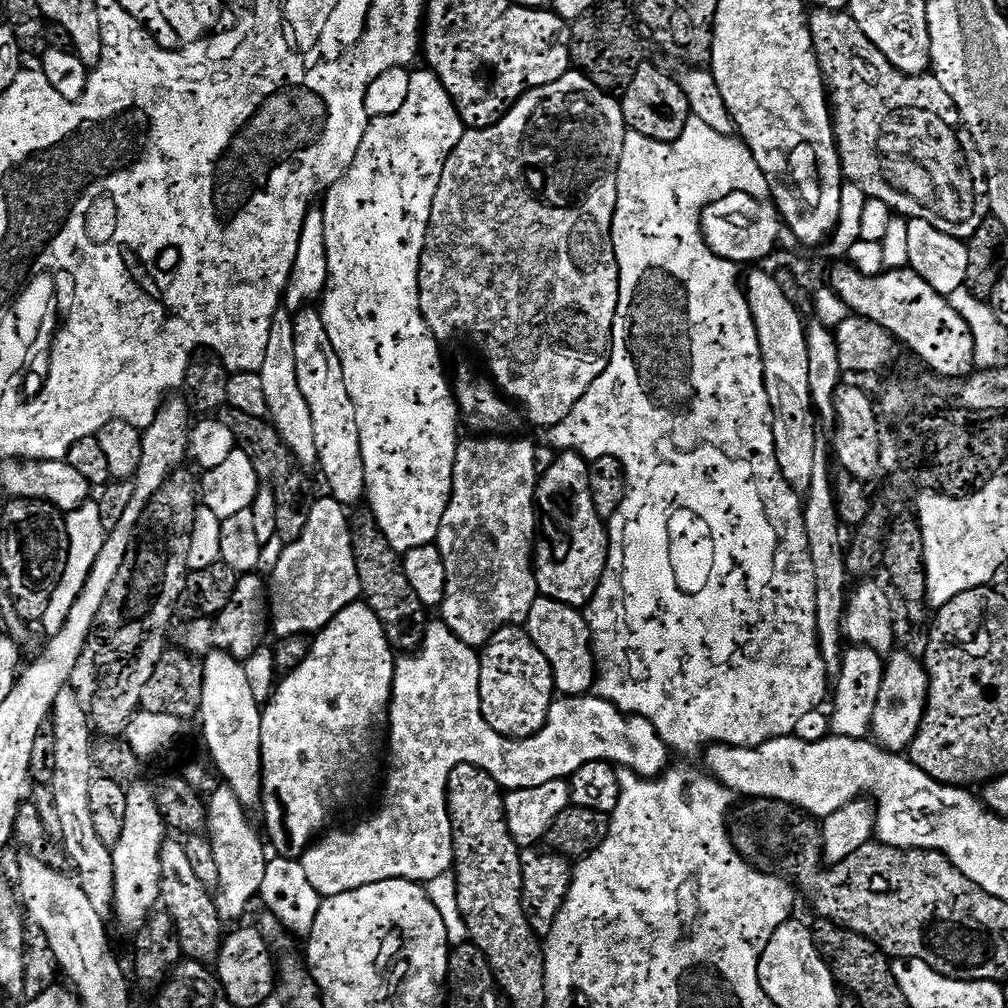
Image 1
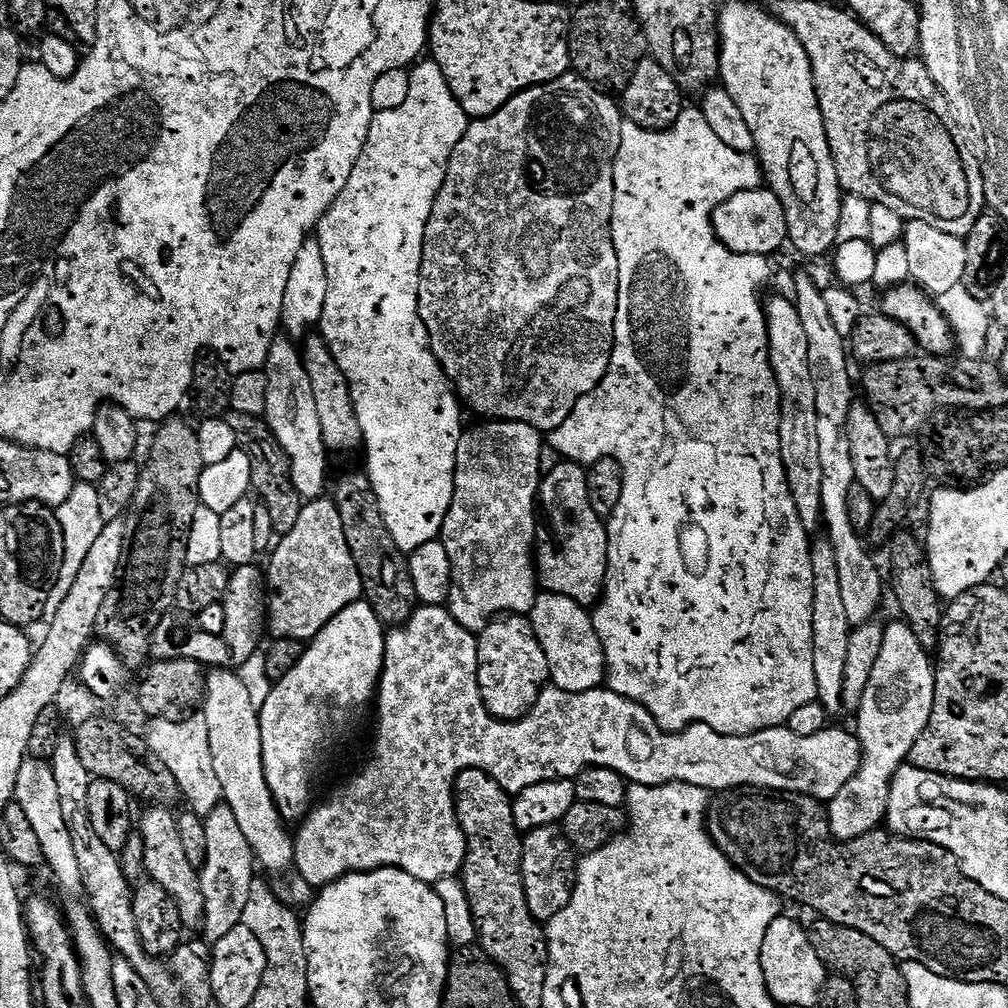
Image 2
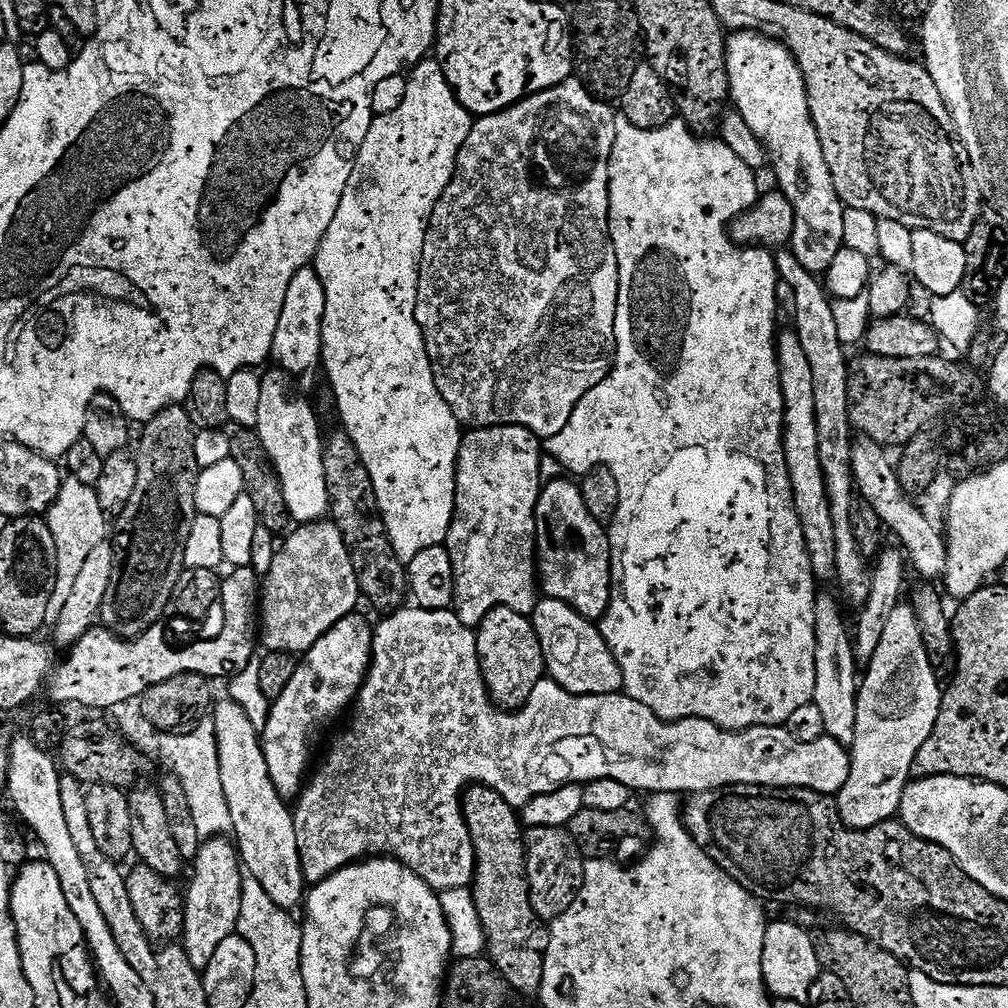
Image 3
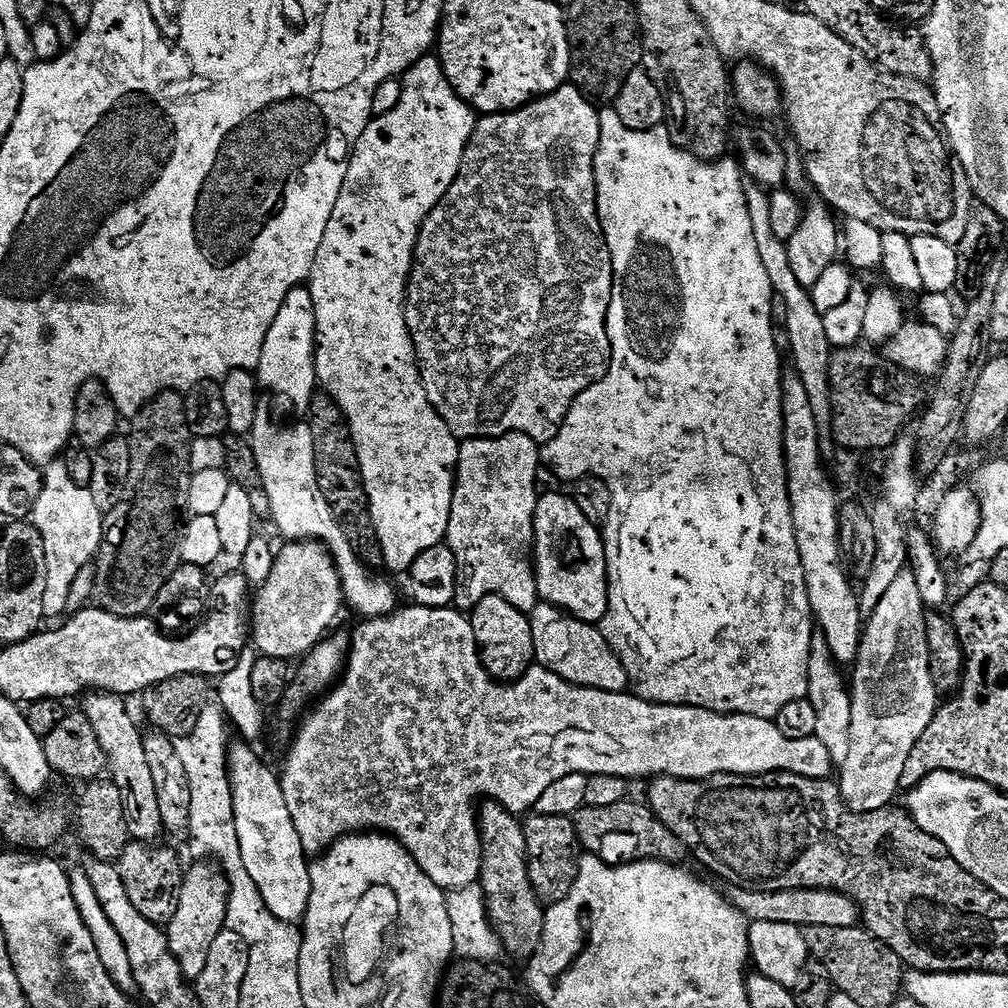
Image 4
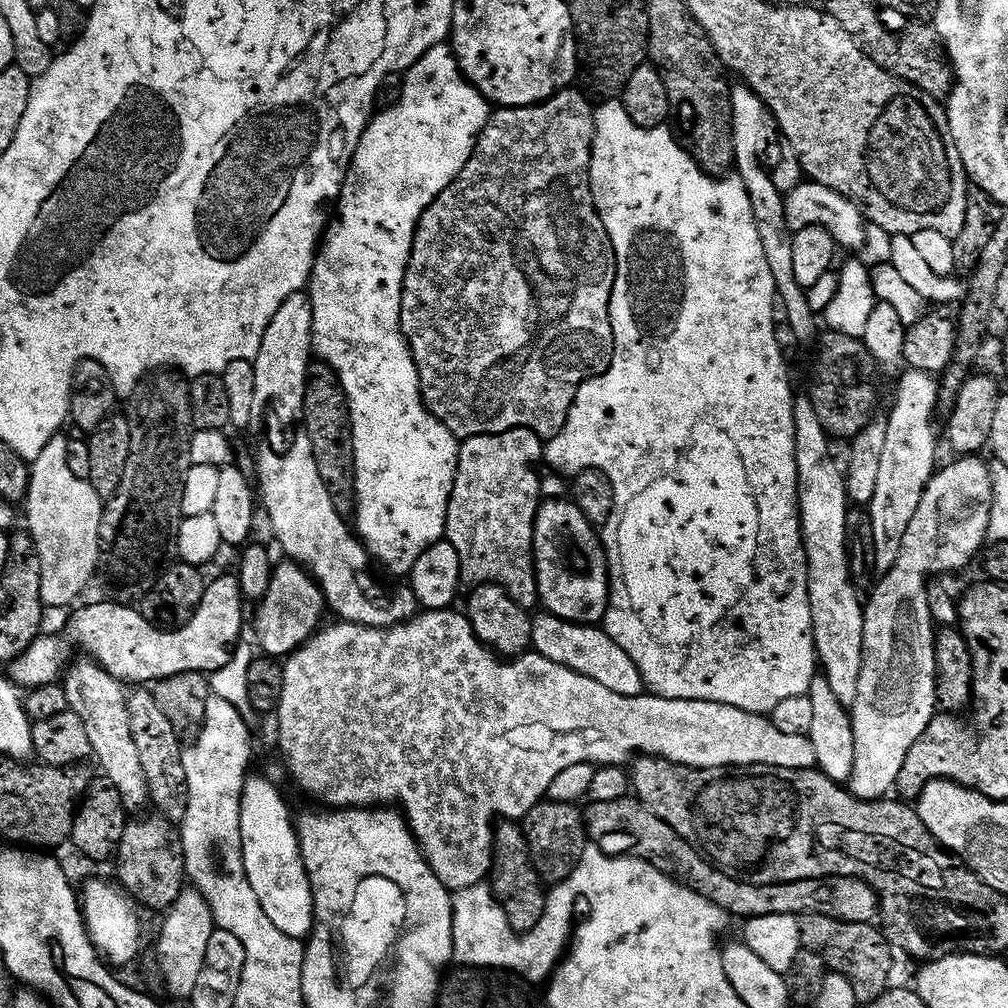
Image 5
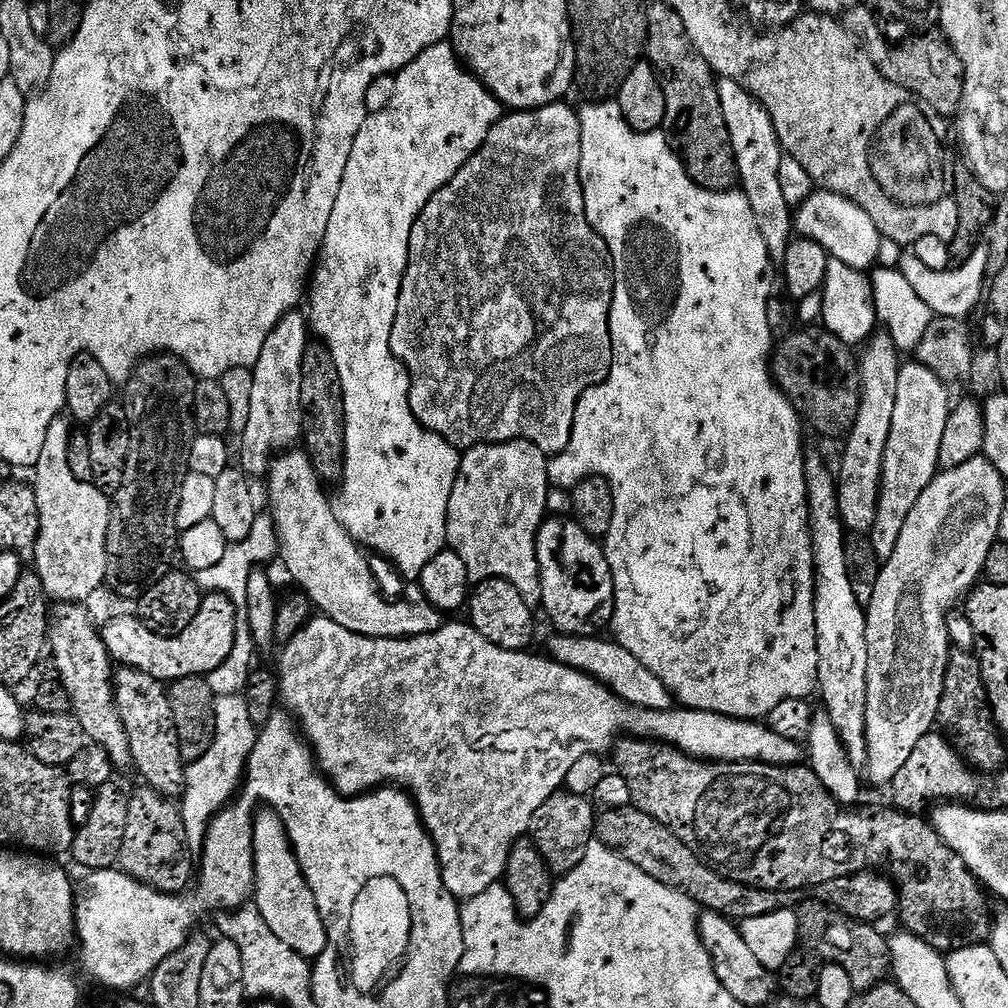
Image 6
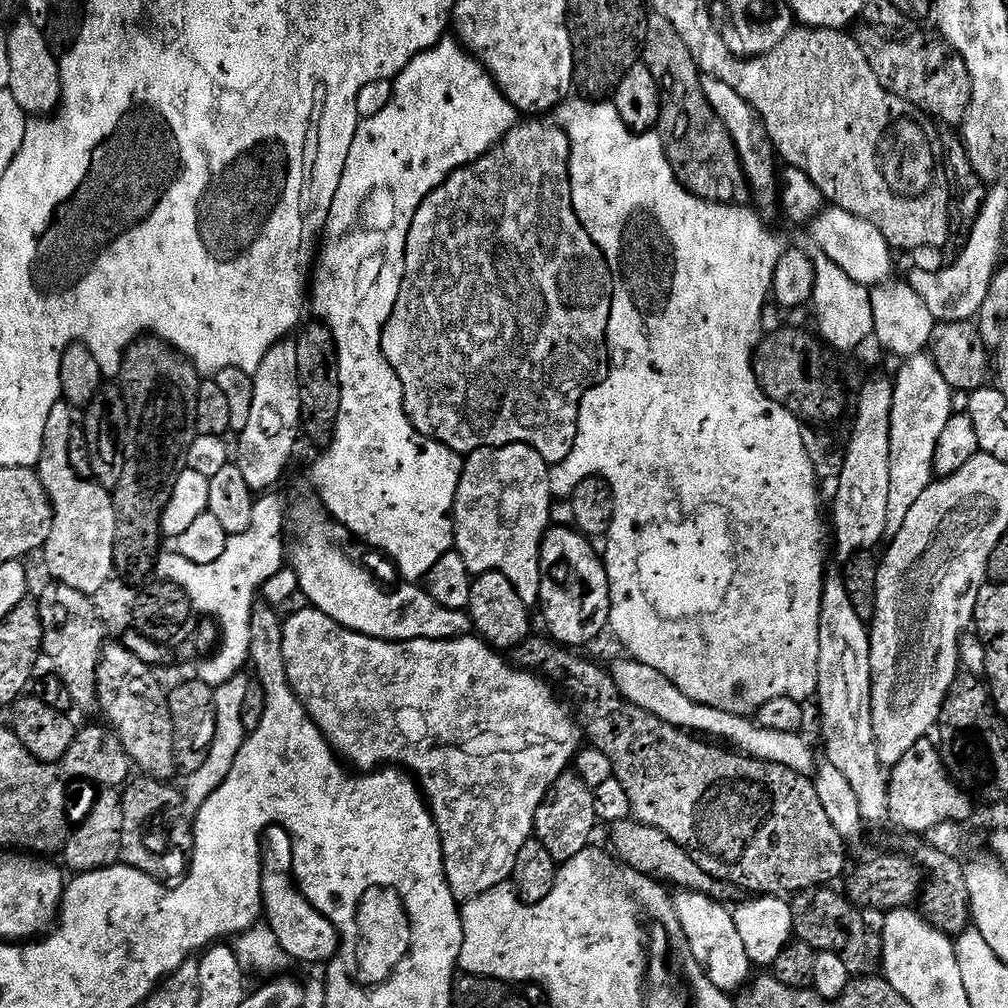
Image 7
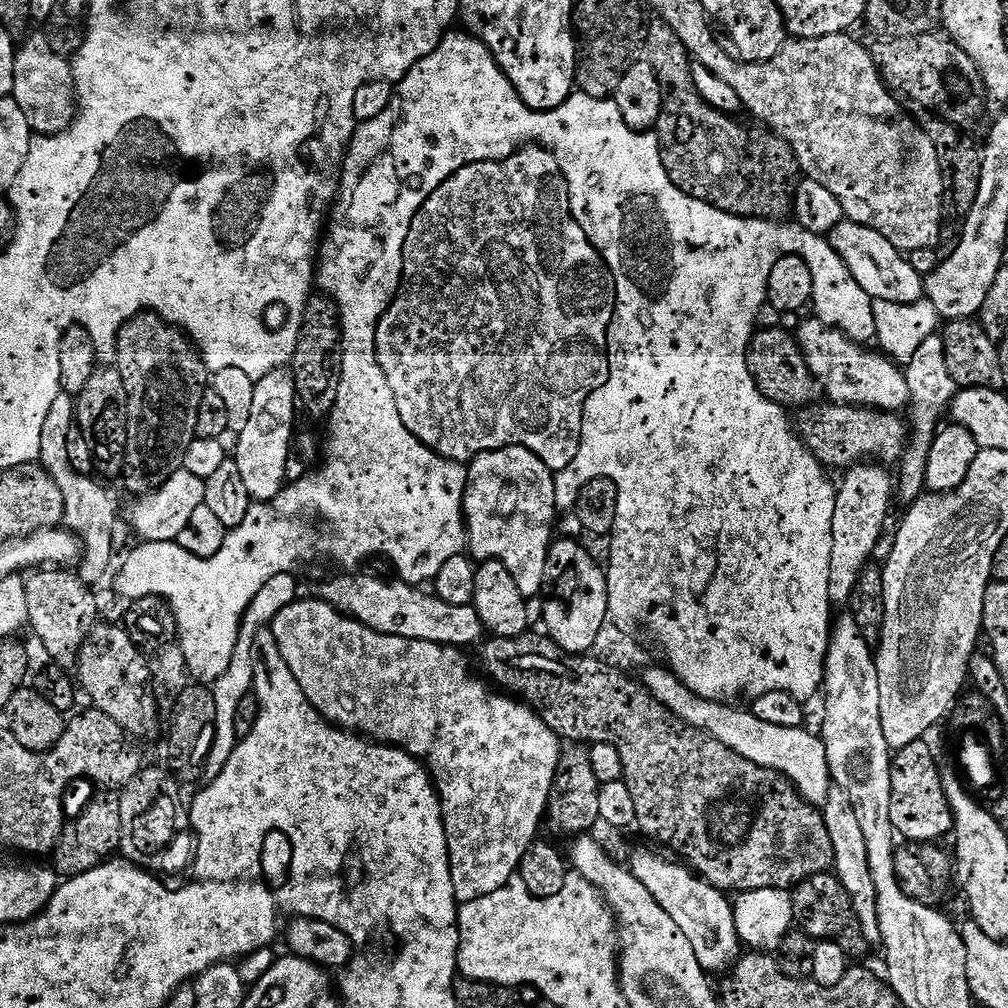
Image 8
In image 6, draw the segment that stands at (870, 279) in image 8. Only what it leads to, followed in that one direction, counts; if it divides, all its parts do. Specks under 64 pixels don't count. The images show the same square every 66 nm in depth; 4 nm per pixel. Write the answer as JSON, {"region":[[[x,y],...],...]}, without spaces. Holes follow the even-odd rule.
{"region":[[[817,189],[794,212],[794,232],[797,237],[813,240],[825,248],[831,259],[852,269],[867,271],[878,261],[884,239],[878,228],[857,204],[832,191]],[[876,261],[876,262],[875,262]]]}

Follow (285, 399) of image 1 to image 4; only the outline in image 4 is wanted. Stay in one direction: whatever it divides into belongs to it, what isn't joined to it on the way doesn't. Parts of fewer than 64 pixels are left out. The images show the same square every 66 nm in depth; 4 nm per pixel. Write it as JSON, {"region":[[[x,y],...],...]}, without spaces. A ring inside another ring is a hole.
{"region":[[[260,402],[257,406],[257,416],[254,418],[253,428],[250,433],[250,443],[252,453],[256,459],[256,465],[260,470],[262,484],[266,490],[266,496],[270,498],[271,523],[276,523],[276,528],[285,537],[285,541],[315,541],[326,546],[335,561],[336,568],[340,572],[341,586],[344,590],[344,599],[347,607],[352,607],[360,615],[360,618],[379,618],[391,616],[397,611],[396,592],[384,580],[375,580],[368,576],[364,569],[361,557],[355,548],[350,546],[344,531],[338,526],[338,522],[332,517],[330,506],[318,486],[318,474],[316,473],[316,463],[314,462],[314,434],[310,430],[307,422],[300,424],[288,424],[285,428],[279,428],[272,421],[272,408],[266,402]]]}

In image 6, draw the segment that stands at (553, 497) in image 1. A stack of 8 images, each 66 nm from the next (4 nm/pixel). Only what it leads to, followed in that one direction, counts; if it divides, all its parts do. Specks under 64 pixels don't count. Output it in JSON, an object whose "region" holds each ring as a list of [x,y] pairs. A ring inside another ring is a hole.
{"region":[[[549,515],[540,525],[536,535],[536,557],[540,571],[540,598],[544,604],[544,612],[552,619],[552,624],[560,634],[584,634],[600,620],[600,611],[609,607],[613,599],[612,571],[608,565],[608,558],[601,541],[591,536],[574,518]]]}

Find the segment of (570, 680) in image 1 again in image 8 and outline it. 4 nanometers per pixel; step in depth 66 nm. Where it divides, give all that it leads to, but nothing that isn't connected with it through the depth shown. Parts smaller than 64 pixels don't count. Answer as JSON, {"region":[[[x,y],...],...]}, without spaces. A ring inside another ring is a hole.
{"region":[[[667,666],[645,668],[642,672],[642,683],[644,689],[655,700],[662,702],[662,706],[666,706],[666,710],[670,710],[673,716],[678,717],[682,722],[686,722],[690,728],[702,730],[706,734],[710,734],[710,738],[718,738],[718,742],[722,742],[722,746],[730,746],[730,750],[734,750],[734,754],[742,754],[742,758],[746,758],[750,763],[769,768],[785,776],[800,791],[800,797],[807,800],[809,804],[822,806],[828,800],[829,790],[832,787],[832,776],[829,774],[826,746],[817,733],[815,736],[814,733],[807,732],[807,727],[804,726],[791,729],[787,726],[774,726],[773,723],[762,722],[761,719],[755,717],[751,710],[744,706],[710,702],[706,698],[694,694],[694,690],[687,688],[672,673],[672,669]]]}

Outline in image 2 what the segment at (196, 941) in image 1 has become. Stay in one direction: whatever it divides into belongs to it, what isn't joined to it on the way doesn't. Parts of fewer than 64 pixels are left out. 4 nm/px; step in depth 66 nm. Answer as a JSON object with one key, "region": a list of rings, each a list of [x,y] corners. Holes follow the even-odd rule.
{"region":[[[149,807],[148,813],[138,820],[138,839],[144,843],[143,871],[147,879],[162,886],[178,906],[185,929],[199,929],[204,922],[204,899],[200,886],[200,873],[190,866],[182,847],[182,834],[178,834],[177,815],[169,807]],[[173,813],[173,814],[172,814]]]}

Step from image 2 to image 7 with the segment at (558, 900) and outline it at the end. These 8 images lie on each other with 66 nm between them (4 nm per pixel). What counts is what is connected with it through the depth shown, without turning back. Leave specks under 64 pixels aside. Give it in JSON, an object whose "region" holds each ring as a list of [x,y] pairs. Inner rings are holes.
{"region":[[[574,770],[563,772],[550,786],[548,796],[541,804],[536,805],[536,817],[532,827],[535,839],[550,850],[552,859],[563,862],[582,854],[584,848],[593,843],[592,831],[598,826],[595,814],[595,794],[593,789],[582,782],[582,778]]]}

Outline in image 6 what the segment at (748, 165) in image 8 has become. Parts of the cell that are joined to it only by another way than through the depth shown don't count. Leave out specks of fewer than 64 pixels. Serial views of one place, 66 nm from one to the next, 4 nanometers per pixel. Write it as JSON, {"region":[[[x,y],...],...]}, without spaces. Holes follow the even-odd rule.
{"region":[[[660,2],[648,8],[646,60],[667,81],[666,128],[674,141],[679,159],[683,160],[684,167],[688,170],[688,175],[700,187],[708,188],[712,192],[729,191],[730,186],[726,184],[726,180],[735,177],[736,156],[732,149],[730,130],[727,128],[726,119],[723,118],[722,102],[719,101],[718,77],[696,52],[682,26],[682,18],[678,18],[678,14],[668,7],[667,3]]]}

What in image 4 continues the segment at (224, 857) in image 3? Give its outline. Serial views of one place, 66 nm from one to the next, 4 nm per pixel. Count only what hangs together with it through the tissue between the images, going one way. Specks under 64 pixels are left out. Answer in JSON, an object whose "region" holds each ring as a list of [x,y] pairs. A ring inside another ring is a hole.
{"region":[[[200,868],[197,872],[189,871],[185,875],[178,898],[178,910],[174,910],[174,918],[166,925],[168,948],[176,955],[182,975],[192,982],[199,978],[206,967],[206,954],[210,954],[214,938],[218,938],[218,934],[226,928],[228,879],[223,871],[213,868]]]}

